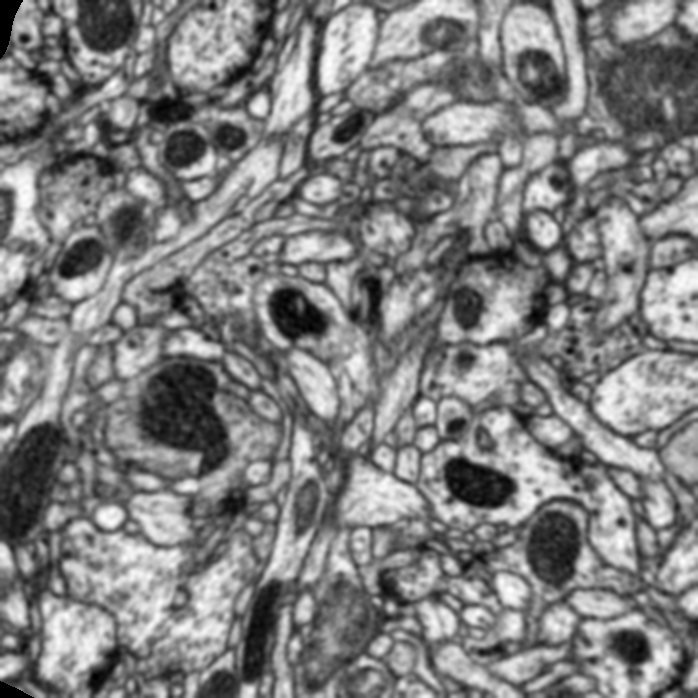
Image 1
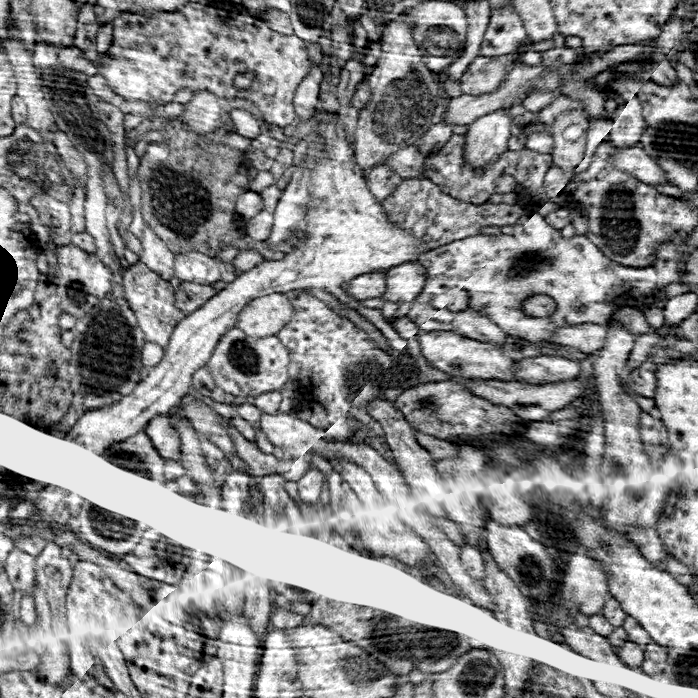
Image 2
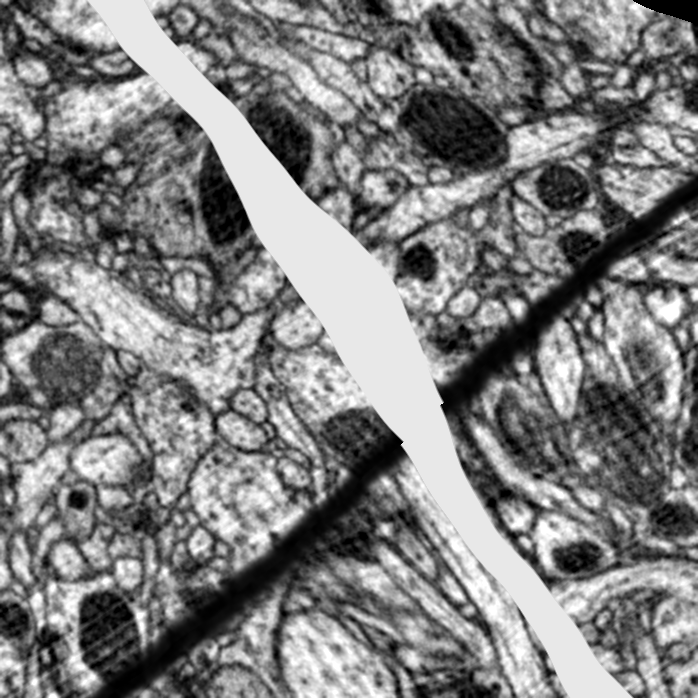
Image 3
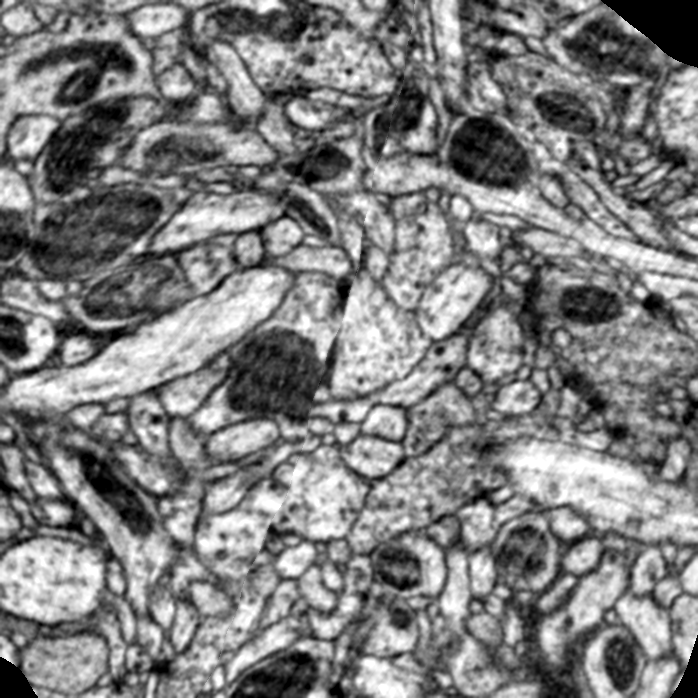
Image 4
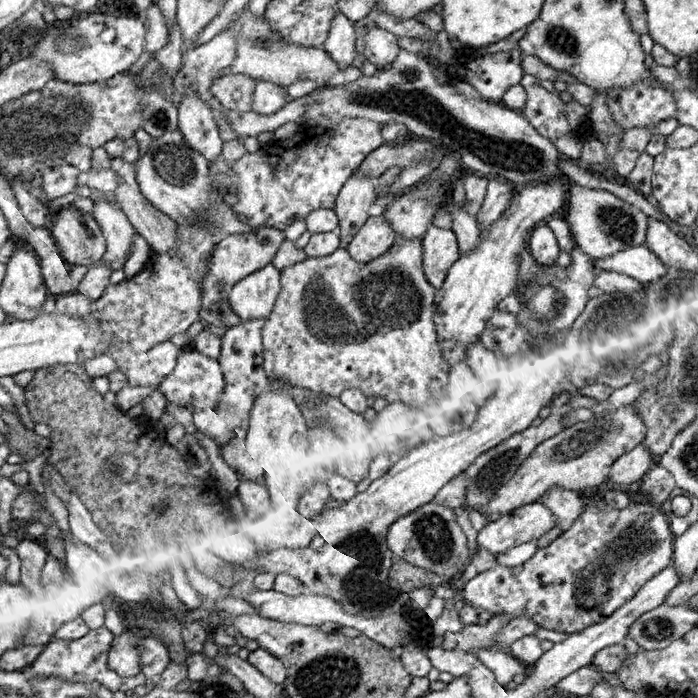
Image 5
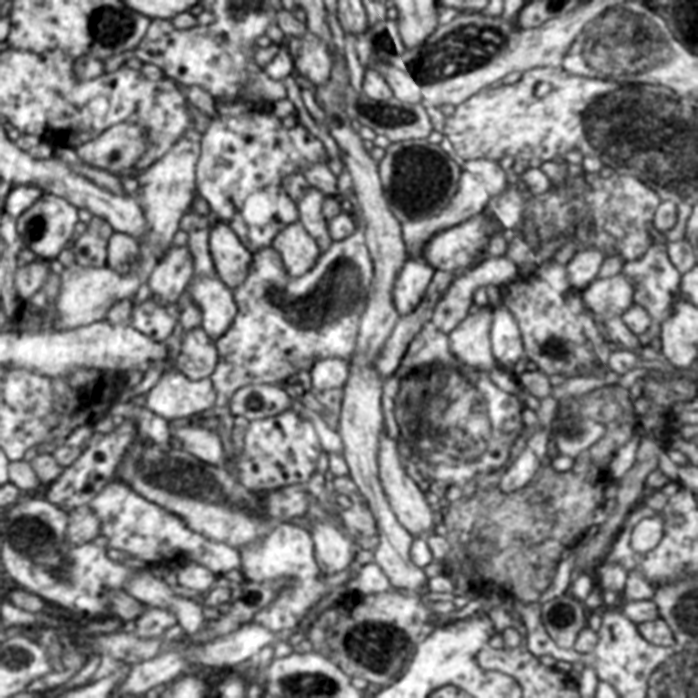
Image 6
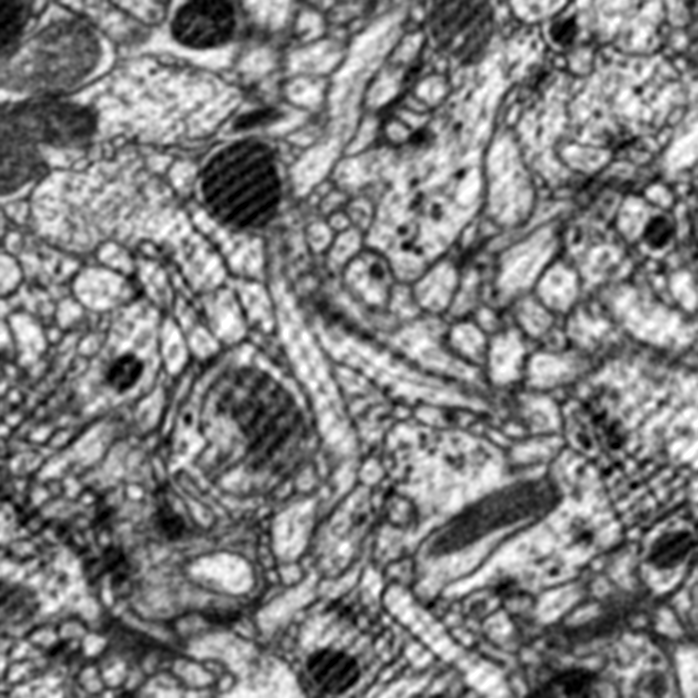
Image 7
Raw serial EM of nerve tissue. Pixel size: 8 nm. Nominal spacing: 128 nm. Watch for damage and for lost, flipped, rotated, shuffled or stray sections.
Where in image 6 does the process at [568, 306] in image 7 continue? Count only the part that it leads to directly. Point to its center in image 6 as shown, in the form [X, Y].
[122, 254]

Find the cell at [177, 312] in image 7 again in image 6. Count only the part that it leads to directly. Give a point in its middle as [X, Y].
[471, 341]

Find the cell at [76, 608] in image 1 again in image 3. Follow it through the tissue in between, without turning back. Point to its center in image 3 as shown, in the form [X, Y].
[12, 102]

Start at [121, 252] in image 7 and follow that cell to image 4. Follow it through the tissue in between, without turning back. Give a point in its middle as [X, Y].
[526, 555]

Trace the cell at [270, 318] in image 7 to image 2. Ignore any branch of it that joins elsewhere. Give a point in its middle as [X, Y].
[368, 286]

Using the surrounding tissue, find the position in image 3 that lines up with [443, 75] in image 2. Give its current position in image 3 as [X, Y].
[19, 398]

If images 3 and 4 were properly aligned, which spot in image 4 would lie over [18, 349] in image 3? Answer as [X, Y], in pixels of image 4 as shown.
[557, 589]

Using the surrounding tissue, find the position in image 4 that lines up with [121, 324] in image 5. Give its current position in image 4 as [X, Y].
[533, 448]

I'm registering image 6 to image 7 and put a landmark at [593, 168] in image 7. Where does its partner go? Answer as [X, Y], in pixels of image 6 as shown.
[85, 160]

